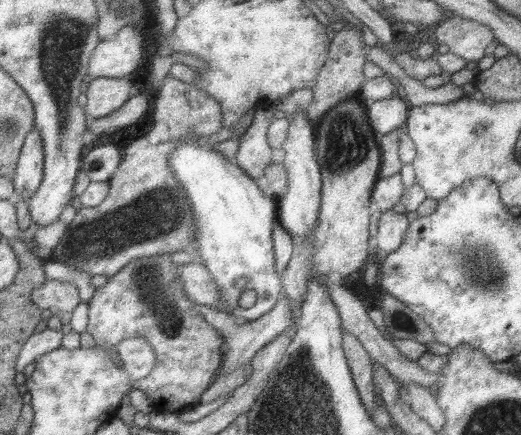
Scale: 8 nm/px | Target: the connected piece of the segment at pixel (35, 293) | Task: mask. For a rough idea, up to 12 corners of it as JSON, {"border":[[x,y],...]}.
{"border":[[44,280],[30,292],[42,312],[72,320],[80,292],[72,282]]}

